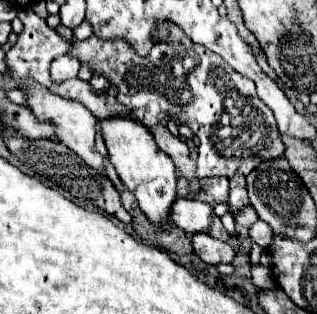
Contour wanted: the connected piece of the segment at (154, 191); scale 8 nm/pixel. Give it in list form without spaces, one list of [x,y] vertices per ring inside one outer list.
[[[108,117],[100,119],[100,133],[108,149],[108,159],[114,165],[120,181],[136,195],[140,209],[146,217],[162,225],[168,221],[170,205],[174,203],[176,195],[176,167],[172,159],[156,145],[154,135],[136,119],[130,117]]]

